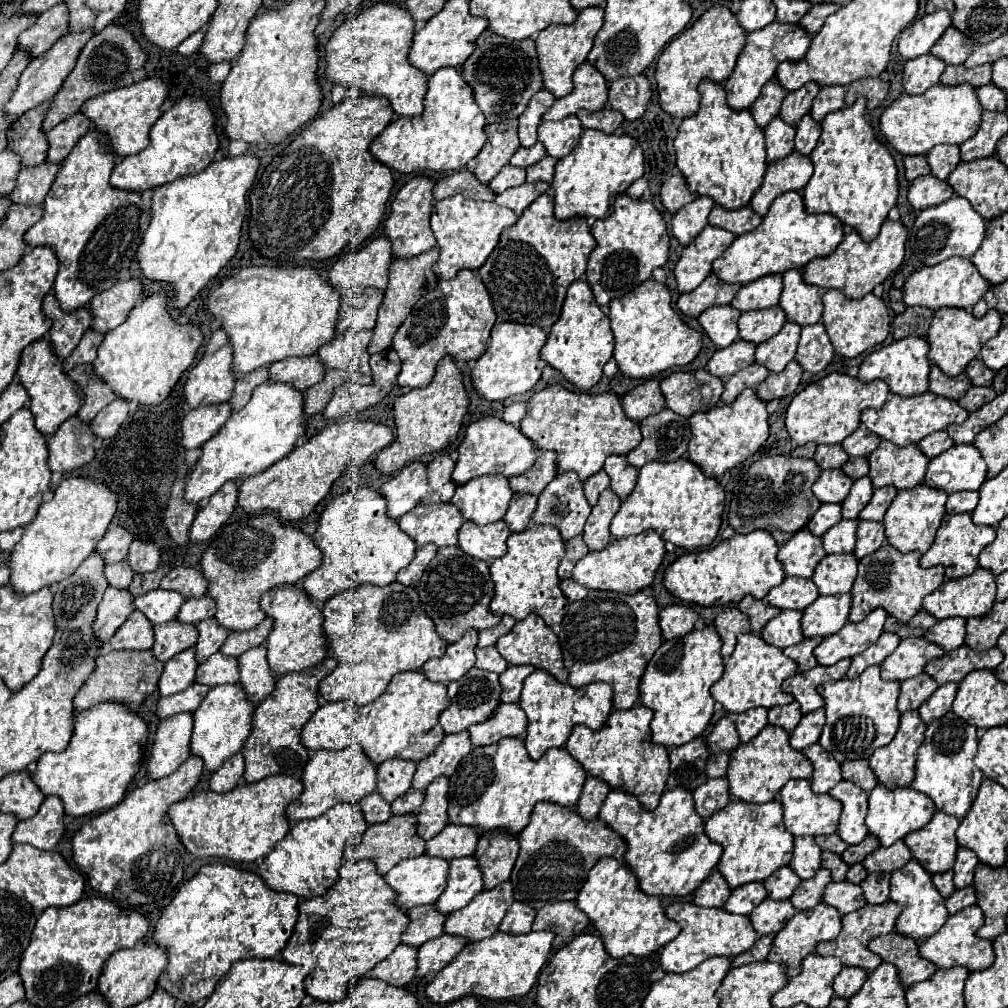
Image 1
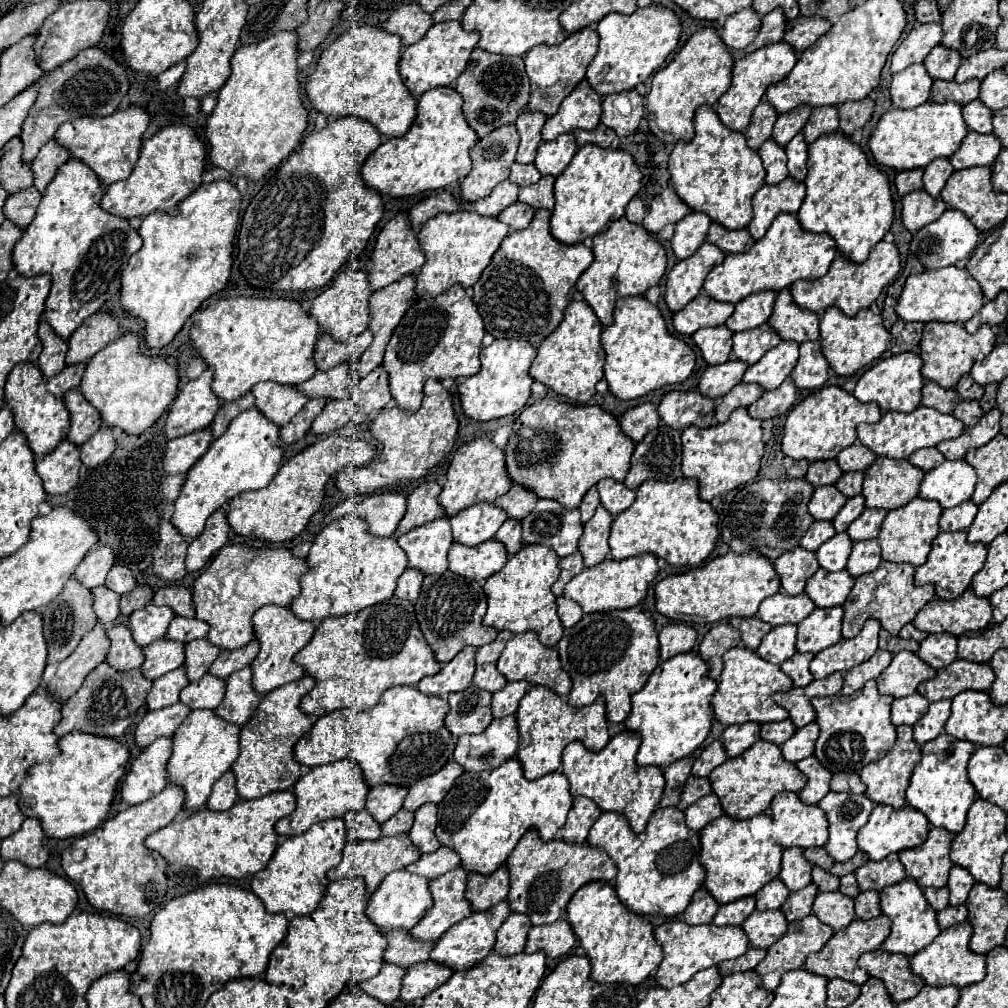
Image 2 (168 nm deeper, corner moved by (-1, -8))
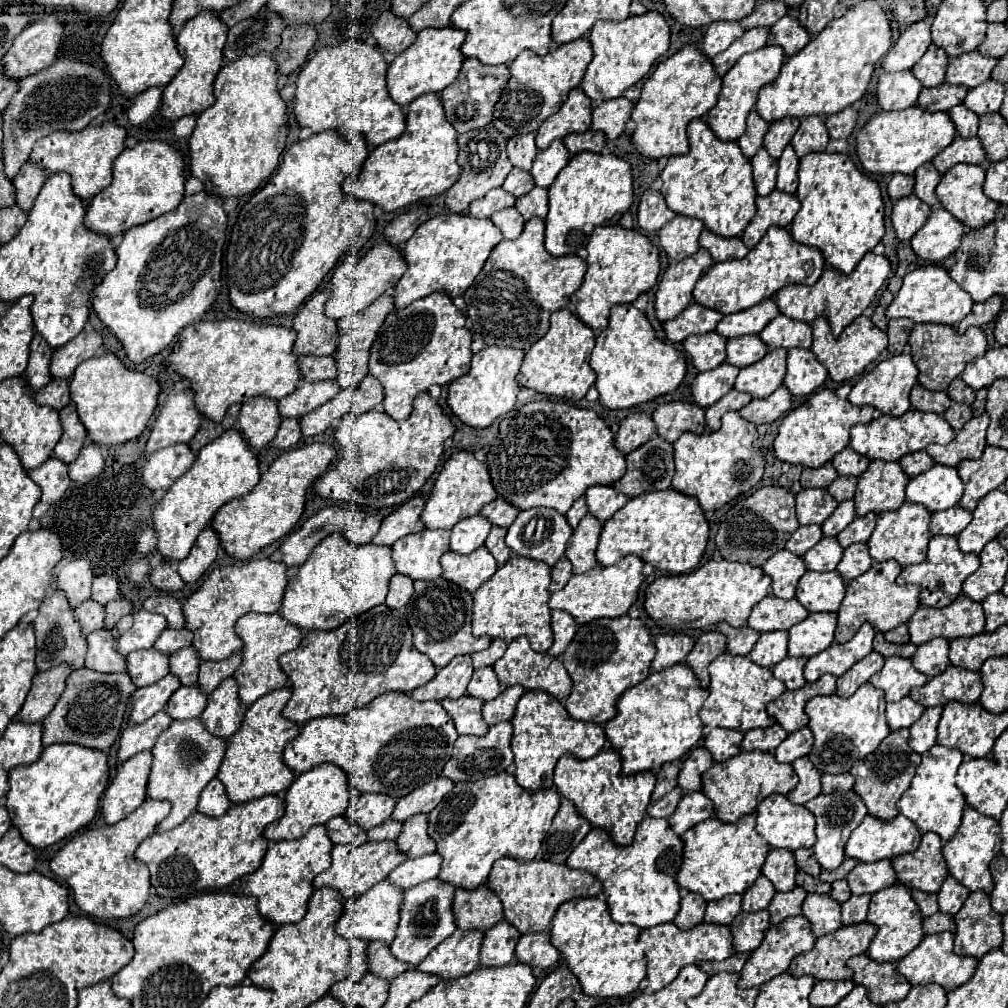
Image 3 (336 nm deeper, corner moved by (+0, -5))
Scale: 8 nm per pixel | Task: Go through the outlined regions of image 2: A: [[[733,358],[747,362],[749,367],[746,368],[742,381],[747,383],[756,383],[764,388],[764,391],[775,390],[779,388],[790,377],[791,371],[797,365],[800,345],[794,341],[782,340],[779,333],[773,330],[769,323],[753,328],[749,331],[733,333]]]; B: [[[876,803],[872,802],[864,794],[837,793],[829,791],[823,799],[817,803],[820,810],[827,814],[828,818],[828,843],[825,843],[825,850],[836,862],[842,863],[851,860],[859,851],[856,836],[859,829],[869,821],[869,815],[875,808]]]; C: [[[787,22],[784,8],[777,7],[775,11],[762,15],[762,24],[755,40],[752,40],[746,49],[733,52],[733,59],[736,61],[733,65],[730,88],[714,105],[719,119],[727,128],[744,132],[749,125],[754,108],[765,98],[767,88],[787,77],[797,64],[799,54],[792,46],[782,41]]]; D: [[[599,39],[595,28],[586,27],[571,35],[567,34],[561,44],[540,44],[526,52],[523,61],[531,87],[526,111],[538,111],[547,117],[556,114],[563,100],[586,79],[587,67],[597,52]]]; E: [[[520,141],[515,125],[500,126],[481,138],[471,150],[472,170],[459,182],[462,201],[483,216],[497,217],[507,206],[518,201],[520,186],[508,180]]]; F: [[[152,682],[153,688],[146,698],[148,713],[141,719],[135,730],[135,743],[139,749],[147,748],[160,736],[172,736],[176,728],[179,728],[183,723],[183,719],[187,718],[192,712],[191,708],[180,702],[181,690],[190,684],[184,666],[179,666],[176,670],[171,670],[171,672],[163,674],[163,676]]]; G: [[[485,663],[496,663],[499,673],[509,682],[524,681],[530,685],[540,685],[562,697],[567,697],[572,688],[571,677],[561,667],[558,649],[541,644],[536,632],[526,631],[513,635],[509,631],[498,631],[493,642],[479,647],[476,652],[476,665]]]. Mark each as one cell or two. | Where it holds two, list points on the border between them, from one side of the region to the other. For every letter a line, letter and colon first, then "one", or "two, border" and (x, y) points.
A: two, border (781, 342), (771, 347), (757, 361), (749, 365)
B: one
C: two, border (781, 41), (767, 43), (736, 59)
D: one
E: two, border (507, 179), (500, 181), (486, 195), (479, 197), (471, 204)
F: two, border (179, 702), (176, 701), (173, 704), (148, 711)
G: two, border (513, 637), (506, 642), (496, 662)

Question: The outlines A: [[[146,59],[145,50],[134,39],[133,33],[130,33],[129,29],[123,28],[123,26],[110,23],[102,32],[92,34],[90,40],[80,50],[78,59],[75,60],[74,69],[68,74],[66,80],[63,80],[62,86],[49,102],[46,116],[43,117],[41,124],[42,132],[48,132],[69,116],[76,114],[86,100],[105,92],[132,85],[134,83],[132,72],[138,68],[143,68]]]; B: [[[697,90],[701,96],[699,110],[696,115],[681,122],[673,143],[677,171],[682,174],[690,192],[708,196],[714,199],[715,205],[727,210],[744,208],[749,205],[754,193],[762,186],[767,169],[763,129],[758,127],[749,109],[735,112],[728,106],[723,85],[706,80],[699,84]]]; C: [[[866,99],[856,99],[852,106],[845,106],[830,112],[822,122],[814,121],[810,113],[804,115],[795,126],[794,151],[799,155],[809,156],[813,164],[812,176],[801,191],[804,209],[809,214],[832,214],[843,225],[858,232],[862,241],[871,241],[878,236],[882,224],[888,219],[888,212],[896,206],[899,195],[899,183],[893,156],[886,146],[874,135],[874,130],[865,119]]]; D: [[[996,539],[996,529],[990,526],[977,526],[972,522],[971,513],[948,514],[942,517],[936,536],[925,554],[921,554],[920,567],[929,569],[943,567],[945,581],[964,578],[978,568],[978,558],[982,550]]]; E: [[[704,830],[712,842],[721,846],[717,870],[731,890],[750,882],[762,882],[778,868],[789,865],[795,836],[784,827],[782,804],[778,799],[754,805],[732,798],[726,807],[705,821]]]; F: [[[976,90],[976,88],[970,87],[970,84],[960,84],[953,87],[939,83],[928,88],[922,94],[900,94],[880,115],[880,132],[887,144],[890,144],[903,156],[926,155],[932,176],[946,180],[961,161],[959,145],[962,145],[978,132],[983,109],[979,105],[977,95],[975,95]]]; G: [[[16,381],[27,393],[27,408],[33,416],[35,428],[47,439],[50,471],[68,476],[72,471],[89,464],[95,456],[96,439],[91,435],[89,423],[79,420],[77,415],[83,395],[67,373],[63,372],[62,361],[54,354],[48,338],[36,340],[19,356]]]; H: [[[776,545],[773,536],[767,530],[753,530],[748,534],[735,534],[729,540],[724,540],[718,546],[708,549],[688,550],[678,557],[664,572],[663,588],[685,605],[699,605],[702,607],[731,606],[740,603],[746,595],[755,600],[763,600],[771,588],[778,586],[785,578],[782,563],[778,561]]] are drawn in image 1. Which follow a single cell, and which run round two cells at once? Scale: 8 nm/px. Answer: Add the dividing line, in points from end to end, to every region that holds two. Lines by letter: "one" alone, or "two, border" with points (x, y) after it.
A: one
B: one
C: two, border (821, 123), (819, 135), (809, 155)
D: one
E: one
F: two, border (958, 145), (940, 143), (934, 145), (925, 154)
G: two, border (77, 415), (72, 415), (66, 419), (54, 433), (51, 433), (46, 438)
H: one

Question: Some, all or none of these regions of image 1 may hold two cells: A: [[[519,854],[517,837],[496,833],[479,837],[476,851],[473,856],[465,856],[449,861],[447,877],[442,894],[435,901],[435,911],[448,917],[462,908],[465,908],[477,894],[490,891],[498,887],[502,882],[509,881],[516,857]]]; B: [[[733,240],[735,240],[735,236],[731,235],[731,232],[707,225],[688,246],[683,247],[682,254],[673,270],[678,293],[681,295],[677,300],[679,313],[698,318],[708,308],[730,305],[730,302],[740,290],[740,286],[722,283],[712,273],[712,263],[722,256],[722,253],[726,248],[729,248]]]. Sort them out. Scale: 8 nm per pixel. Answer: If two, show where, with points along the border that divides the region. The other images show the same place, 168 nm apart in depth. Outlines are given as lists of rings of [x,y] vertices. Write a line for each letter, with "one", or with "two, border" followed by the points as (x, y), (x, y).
A: two, border (473, 854), (473, 858), (481, 872), (481, 888), (483, 890)
B: two, border (711, 273), (692, 291), (681, 295)

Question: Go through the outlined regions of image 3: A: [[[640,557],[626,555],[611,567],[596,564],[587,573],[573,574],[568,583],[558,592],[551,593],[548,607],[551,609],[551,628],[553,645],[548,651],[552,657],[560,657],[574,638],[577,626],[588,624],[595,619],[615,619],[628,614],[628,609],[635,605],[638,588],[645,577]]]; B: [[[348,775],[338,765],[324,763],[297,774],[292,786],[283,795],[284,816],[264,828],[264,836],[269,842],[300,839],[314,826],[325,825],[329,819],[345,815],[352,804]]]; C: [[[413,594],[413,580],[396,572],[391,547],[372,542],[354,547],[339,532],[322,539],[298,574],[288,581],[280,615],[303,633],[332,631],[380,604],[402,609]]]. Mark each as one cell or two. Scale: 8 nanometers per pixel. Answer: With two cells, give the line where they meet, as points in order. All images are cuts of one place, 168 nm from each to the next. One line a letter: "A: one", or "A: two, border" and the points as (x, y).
A: two, border (551, 610), (564, 610), (577, 625)
B: one
C: two, border (397, 572), (388, 581), (388, 589), (384, 599), (385, 603)

